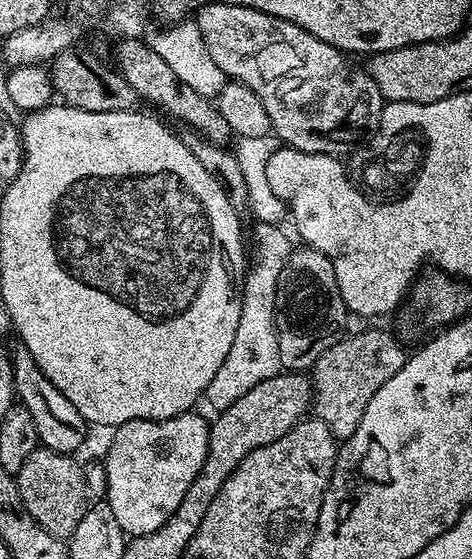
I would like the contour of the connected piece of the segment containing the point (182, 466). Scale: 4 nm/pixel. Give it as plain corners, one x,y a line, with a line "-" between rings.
197,411
167,420
129,420
116,426
105,457
105,500
126,536
153,534
178,509
203,467
209,427
210,422

